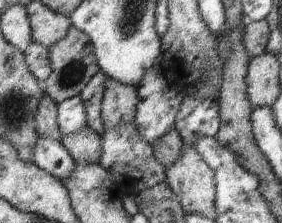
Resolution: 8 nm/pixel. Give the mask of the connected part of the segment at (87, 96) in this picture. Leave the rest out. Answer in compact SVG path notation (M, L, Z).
M98 72L79 93L87 113L86 127L93 129L100 137L106 130L101 118L101 103L107 77L104 72Z

